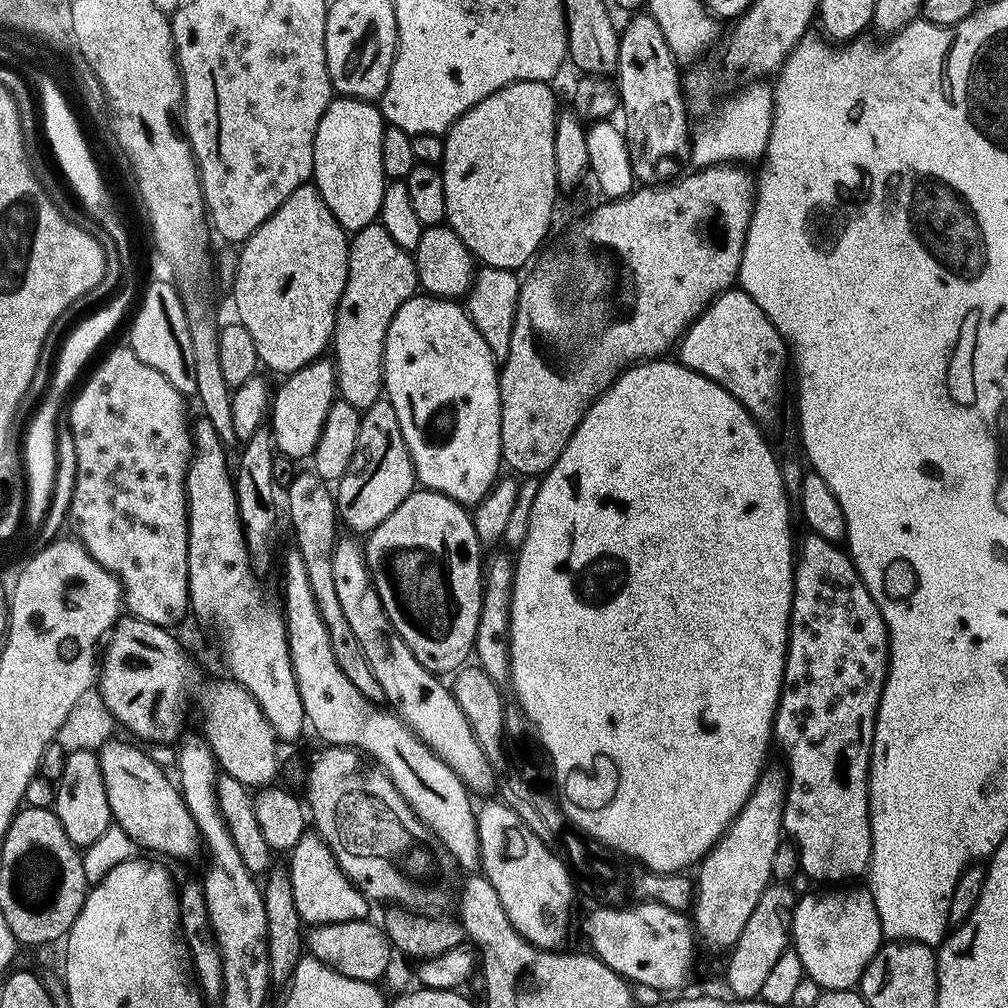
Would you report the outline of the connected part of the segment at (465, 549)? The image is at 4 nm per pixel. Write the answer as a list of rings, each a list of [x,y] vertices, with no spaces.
[[[421,487],[409,494],[394,514],[367,533],[365,540],[368,541],[362,544],[372,584],[393,631],[401,636],[418,662],[435,674],[455,673],[467,661],[464,659],[473,655],[476,646],[484,582],[482,551],[472,517],[473,513],[454,498]]]

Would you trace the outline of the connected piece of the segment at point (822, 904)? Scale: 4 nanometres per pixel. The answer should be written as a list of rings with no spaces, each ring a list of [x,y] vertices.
[[[840,886],[837,892],[812,892],[796,901],[791,943],[798,958],[802,958],[805,977],[818,982],[821,990],[855,989],[885,939],[871,892],[864,886],[852,887],[856,886]]]

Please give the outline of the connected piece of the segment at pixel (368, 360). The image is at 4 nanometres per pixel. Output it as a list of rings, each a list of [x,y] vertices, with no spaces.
[[[381,223],[368,224],[351,237],[348,245],[348,277],[338,302],[330,345],[336,365],[339,399],[361,410],[381,400],[384,392],[386,334],[394,314],[398,314],[400,307],[417,292],[413,253],[394,242]]]

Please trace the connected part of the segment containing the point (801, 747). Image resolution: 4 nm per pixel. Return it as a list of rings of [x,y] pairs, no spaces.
[[[813,534],[805,535],[805,540],[798,544],[798,555],[794,560],[794,571],[792,574],[792,613],[788,619],[788,653],[786,654],[786,662],[784,663],[784,685],[780,691],[780,701],[776,707],[776,720],[772,724],[772,735],[774,737],[775,747],[780,747],[780,752],[784,755],[782,761],[783,767],[788,773],[788,793],[784,799],[784,823],[783,831],[786,833],[787,839],[795,844],[796,852],[800,855],[800,872],[803,875],[808,875],[812,880],[840,880],[836,882],[852,882],[855,876],[863,877],[868,870],[868,863],[872,857],[872,831],[870,830],[870,814],[868,813],[868,763],[872,761],[872,739],[874,738],[874,730],[876,729],[876,711],[880,705],[880,695],[884,689],[884,679],[888,676],[888,628],[884,625],[884,619],[880,613],[880,608],[874,602],[872,595],[866,590],[866,586],[862,582],[862,578],[858,574],[858,570],[854,566],[851,556],[839,543],[827,540],[821,536]]]

